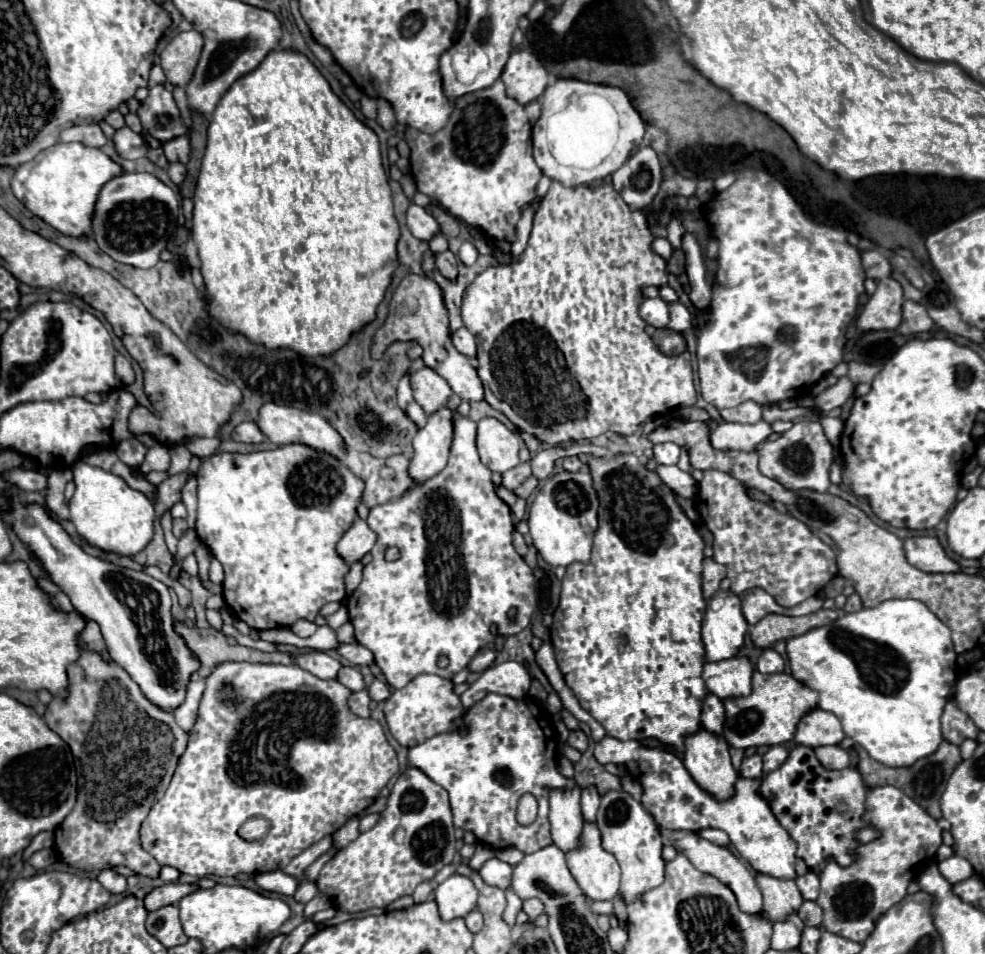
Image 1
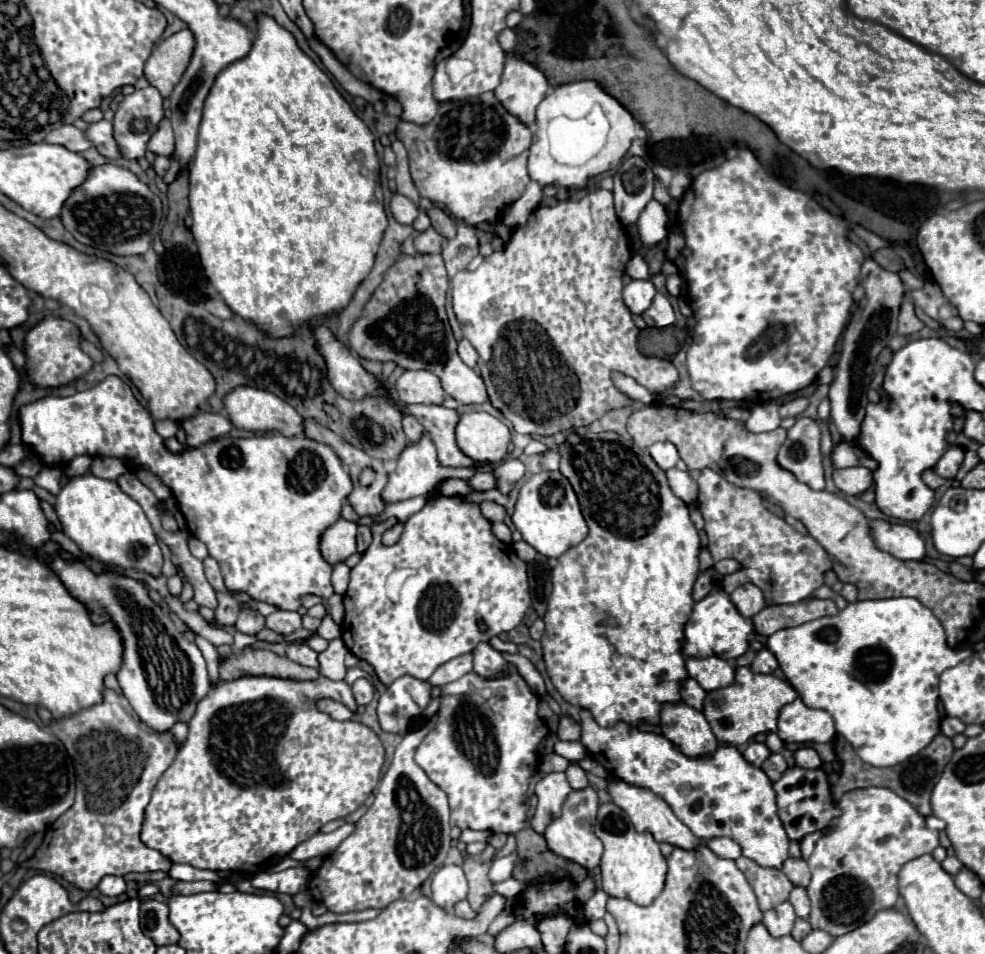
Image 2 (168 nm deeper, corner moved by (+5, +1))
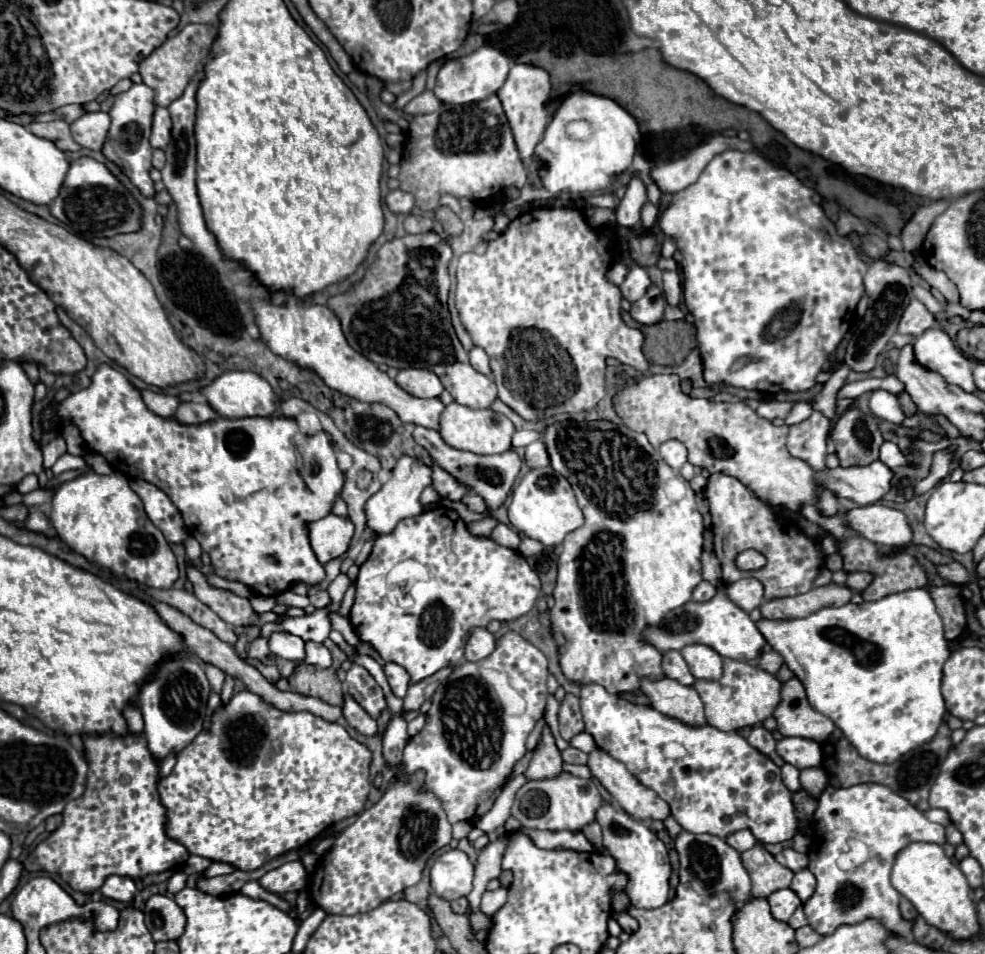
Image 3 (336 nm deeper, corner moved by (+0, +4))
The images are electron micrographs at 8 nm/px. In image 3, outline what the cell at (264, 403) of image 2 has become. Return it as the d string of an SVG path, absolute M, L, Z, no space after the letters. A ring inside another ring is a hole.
M240 370L224 372L218 378L214 378L208 386L204 386L200 392L206 396L212 410L222 418L272 416L278 408L278 398L276 398L274 390L270 388L270 384L266 384L266 380L262 380L262 376L258 376L254 372L240 372Z

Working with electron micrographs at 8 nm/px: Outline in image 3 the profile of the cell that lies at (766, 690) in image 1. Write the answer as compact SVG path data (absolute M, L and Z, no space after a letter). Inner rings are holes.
M724 658L724 672L720 680L696 680L694 688L704 698L706 722L718 730L740 730L744 726L762 724L772 716L780 700L780 682L762 668Z

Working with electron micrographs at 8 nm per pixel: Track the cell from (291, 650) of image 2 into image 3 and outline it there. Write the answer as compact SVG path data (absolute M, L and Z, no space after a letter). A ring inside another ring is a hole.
M272 632L268 636L268 648L284 660L300 662L304 658L304 640L288 632Z

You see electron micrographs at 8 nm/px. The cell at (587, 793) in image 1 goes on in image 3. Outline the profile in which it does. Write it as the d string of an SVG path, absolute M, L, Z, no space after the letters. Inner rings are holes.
M568 746L564 752L562 752L562 760L568 762L568 764L586 764L586 754L574 746Z

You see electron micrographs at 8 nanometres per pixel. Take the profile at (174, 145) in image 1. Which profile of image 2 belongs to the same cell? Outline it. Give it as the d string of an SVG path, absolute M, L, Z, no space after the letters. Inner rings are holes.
M169 119L161 121L159 129L155 131L155 135L149 139L147 149L153 151L155 155L165 155L165 157L173 155L173 151L175 151L175 135L173 135Z

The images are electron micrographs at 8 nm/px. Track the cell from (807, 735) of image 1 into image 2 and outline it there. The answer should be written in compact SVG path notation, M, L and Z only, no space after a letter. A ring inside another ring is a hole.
M795 699L779 711L777 735L785 743L827 743L835 737L835 723L827 711L809 709Z

